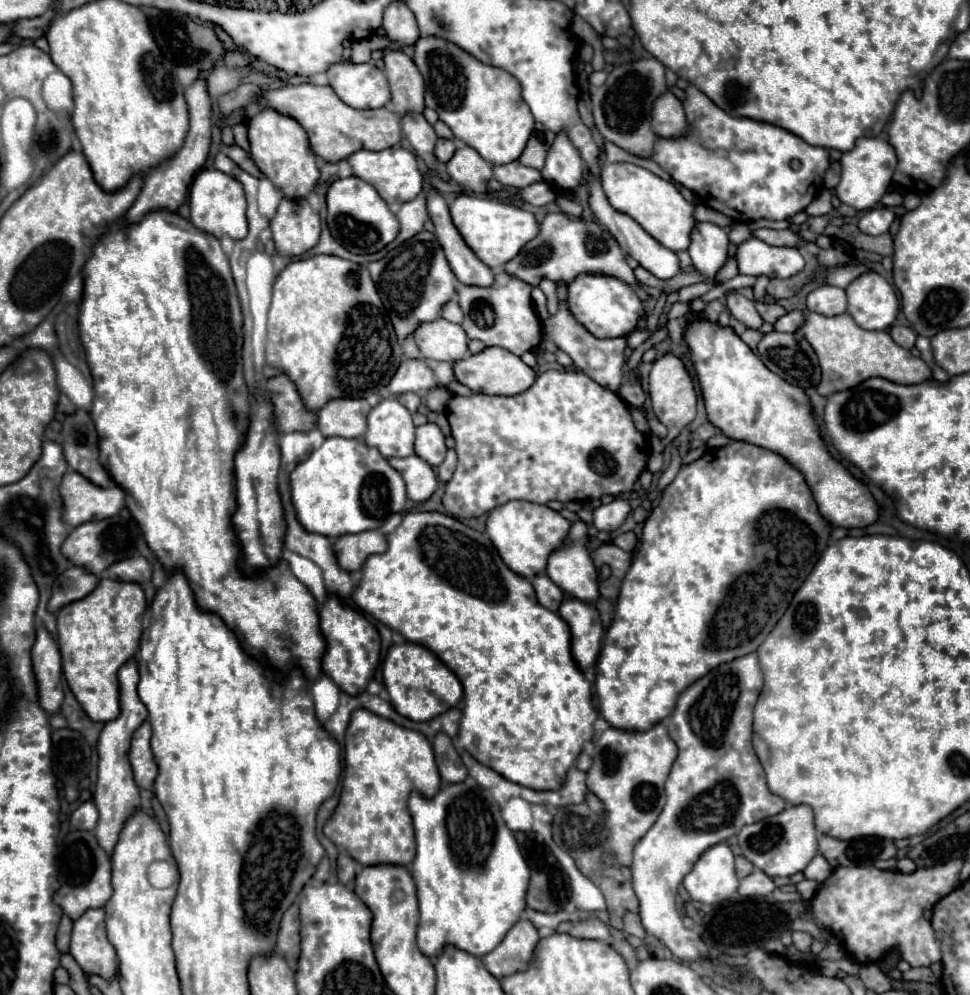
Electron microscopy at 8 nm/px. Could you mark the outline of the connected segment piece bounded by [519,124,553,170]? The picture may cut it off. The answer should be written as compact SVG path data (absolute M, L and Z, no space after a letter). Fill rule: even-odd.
M537 124L537 128L535 128L533 136L529 138L529 142L527 142L527 146L525 146L519 162L525 164L525 166L531 166L531 168L541 170L543 164L545 164L547 150L549 150L549 146L551 146L549 136L551 136L551 142L553 142L553 134L551 134L545 126Z

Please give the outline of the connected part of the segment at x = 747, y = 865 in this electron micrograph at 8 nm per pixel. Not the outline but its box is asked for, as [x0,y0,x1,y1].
[735,856,755,878]

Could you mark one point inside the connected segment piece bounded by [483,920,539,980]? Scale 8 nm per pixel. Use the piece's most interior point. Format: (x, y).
(513, 954)

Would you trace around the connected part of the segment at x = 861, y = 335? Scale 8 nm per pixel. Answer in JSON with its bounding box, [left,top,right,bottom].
[801,312,933,396]

